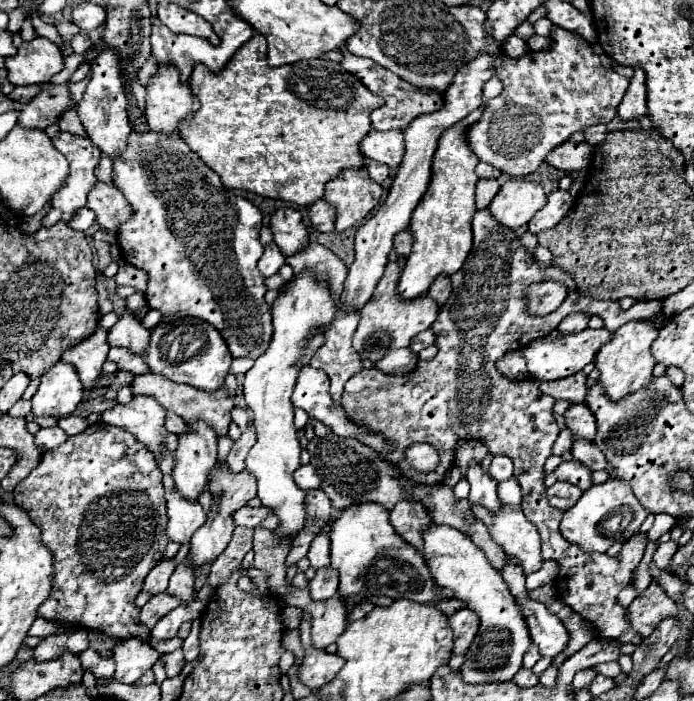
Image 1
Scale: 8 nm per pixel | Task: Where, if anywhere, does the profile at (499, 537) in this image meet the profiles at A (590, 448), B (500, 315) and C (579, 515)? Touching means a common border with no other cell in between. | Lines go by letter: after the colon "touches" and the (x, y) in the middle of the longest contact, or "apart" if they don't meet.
A: apart
B: touches (536, 528)
C: apart

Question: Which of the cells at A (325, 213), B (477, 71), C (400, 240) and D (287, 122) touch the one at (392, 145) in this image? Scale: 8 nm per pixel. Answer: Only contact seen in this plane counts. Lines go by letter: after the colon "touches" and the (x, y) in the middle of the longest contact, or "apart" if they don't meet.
A: apart
B: touches (402, 153)
C: apart
D: touches (361, 141)

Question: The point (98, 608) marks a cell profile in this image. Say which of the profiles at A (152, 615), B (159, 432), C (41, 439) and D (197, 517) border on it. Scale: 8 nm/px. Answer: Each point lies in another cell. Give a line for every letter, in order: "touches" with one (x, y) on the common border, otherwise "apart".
A: touches (141, 622)
B: touches (138, 440)
C: touches (57, 446)
D: touches (167, 517)

